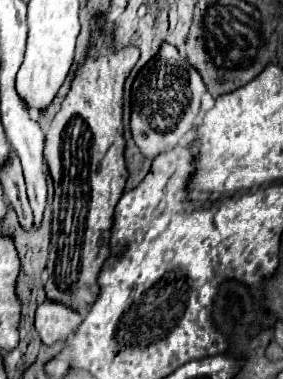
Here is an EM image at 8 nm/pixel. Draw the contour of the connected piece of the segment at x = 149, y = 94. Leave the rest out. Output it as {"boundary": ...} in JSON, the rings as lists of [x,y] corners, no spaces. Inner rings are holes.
{"boundary":[[[162,44],[160,54],[138,74],[132,88],[132,138],[144,156],[156,158],[160,152],[178,146],[194,128],[200,112],[200,98],[206,86],[194,68],[184,68],[182,56],[170,44]]]}

